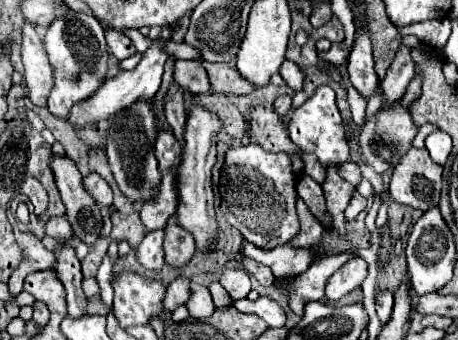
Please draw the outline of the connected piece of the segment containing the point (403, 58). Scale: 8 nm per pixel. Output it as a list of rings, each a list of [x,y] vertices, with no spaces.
[[[401,46],[399,54],[395,56],[395,62],[391,64],[391,68],[387,70],[385,80],[381,82],[381,90],[383,90],[383,106],[393,106],[395,102],[399,102],[409,86],[409,82],[413,80],[415,70],[411,66],[411,56],[409,56],[409,48]]]

